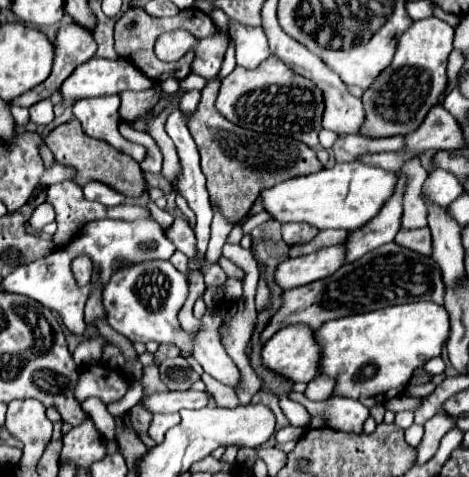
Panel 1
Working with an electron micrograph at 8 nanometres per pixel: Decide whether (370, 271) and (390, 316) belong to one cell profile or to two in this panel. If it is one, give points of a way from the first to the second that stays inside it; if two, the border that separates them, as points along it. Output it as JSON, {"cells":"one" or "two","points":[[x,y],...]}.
{"cells":"two","points":[[314,330],[318,330],[325,323],[335,319],[342,319],[343,317],[361,313],[370,313],[377,309],[395,305],[419,301],[444,305]]}

